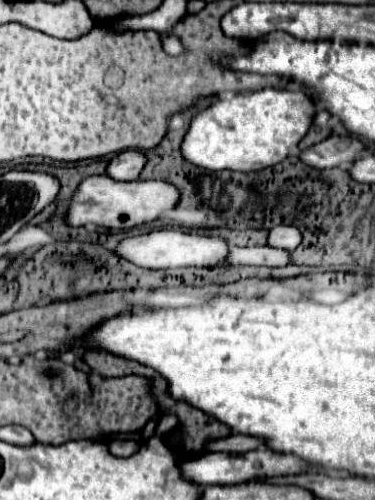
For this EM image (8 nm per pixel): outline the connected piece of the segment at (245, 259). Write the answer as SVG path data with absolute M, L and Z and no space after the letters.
M236 247L230 251L230 259L226 263L218 263L218 267L224 265L266 265L266 267L282 267L290 263L290 253L274 247Z

